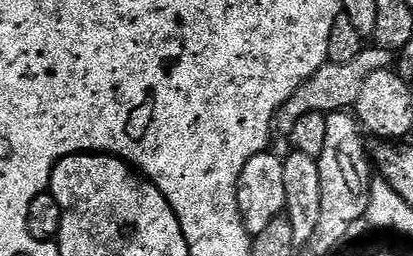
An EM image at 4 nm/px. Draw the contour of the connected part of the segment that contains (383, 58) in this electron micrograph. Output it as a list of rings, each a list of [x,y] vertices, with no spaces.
[[[363,47],[360,55],[356,59],[351,59],[349,63],[327,63],[312,75],[312,79],[304,82],[299,89],[278,108],[278,114],[274,117],[273,128],[288,135],[296,123],[296,119],[302,119],[309,113],[341,113],[353,110],[356,99],[360,97],[360,87],[364,87],[364,79],[372,75],[372,71],[389,69],[396,61],[395,54],[384,51],[377,47]]]

